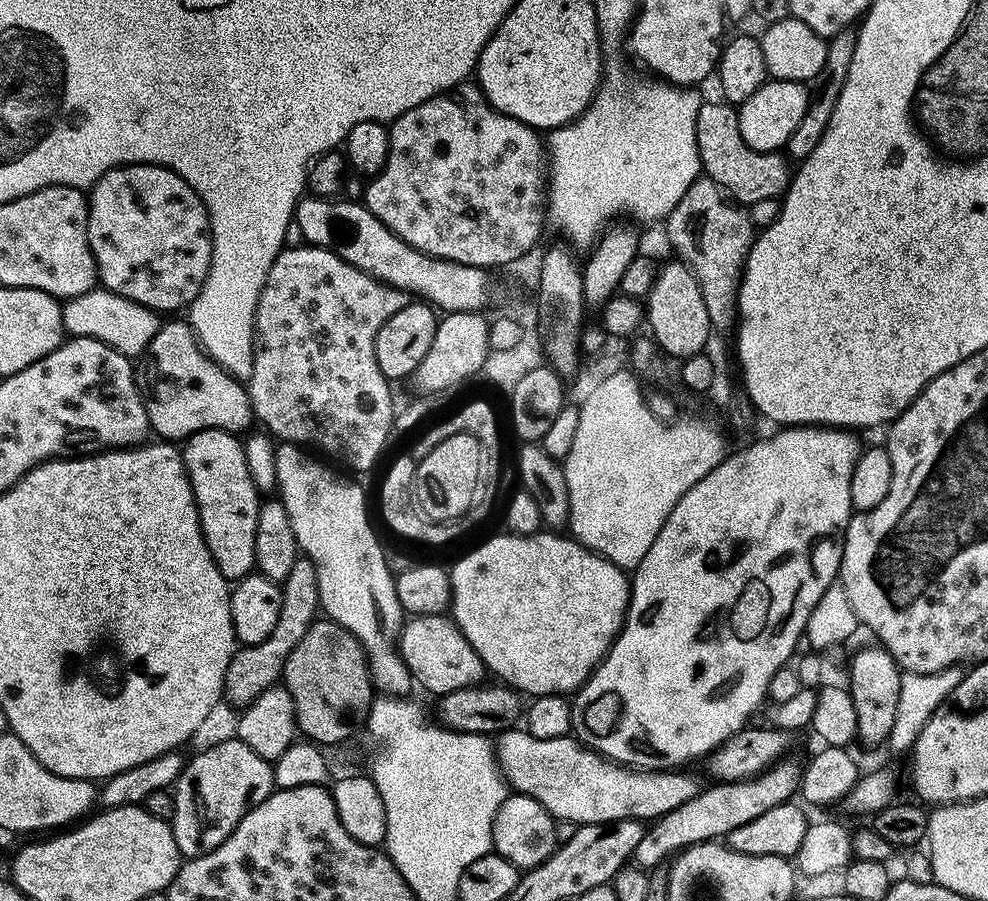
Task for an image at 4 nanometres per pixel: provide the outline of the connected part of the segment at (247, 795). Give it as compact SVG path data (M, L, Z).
M238 738L195 753L174 785L174 814L170 823L181 857L201 856L217 848L240 819L273 791L273 765Z

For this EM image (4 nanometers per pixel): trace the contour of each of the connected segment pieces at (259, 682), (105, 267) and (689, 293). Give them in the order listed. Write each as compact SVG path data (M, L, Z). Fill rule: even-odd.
M296 559L280 593L282 614L278 614L278 626L274 626L270 638L266 638L266 642L237 647L232 654L232 660L224 675L223 694L223 699L232 706L247 706L254 698L258 698L258 694L273 687L281 679L284 663L290 658L294 646L298 646L298 642L306 638L306 630L310 630L310 626L318 619L318 613L321 611L318 574L309 559Z
M126 164L123 168L112 168L105 176L101 176L90 189L88 196L88 241L93 258L96 259L96 274L99 283L107 291L118 294L127 300L133 300L144 308L157 314L164 312L176 312L187 309L193 298L202 290L206 282L206 274L212 265L212 231L210 230L210 218L202 198L181 178L177 172L171 172L160 164Z
M683 262L668 264L656 273L656 281L646 297L646 324L650 336L661 353L683 358L705 351L708 339L714 333L710 314L706 314L706 302L702 302L702 290L696 275Z

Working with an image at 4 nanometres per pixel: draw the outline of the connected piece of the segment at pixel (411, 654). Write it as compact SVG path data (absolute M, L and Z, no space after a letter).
M444 614L411 617L400 632L399 650L413 681L428 692L443 694L459 688L471 688L486 676L486 669L474 646L470 646L468 639Z

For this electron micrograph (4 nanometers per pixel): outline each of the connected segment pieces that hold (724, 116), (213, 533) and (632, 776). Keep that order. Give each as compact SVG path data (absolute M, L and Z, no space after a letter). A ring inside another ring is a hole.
M727 102L701 103L696 123L696 141L703 175L718 182L718 186L726 189L737 204L751 206L754 202L762 202L762 198L774 200L783 197L790 183L789 161L779 151L754 150L746 138L742 138L742 130L738 130L736 113L737 109Z
M202 429L183 441L182 455L206 546L225 580L241 580L256 567L254 534L262 503L262 496L250 480L241 437L224 429Z
M509 730L499 733L498 739L494 744L494 751L500 771L505 781L510 785L513 793L534 798L534 802L541 804L552 815L553 820L557 822L569 820L572 826L579 826L581 824L609 824L615 820L635 820L637 818L644 822L653 822L666 814L670 814L670 810L678 810L678 806L682 806L682 802L690 802L690 798L702 794L706 787L706 781L698 773L688 772L692 770L637 770L635 768L629 768L616 763L615 760L607 760L605 756L600 755L593 748L587 748L586 745L581 744L579 740L573 738L571 735L566 735L562 738L534 738L526 730Z

